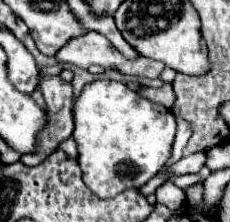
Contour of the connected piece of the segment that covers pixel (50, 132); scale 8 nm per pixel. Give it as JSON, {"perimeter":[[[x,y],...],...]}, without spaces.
{"perimeter":[[[46,77],[40,81],[40,91],[46,101],[46,125],[38,133],[36,151],[20,157],[24,165],[38,165],[40,159],[68,139],[74,129],[72,85],[60,77]]]}

